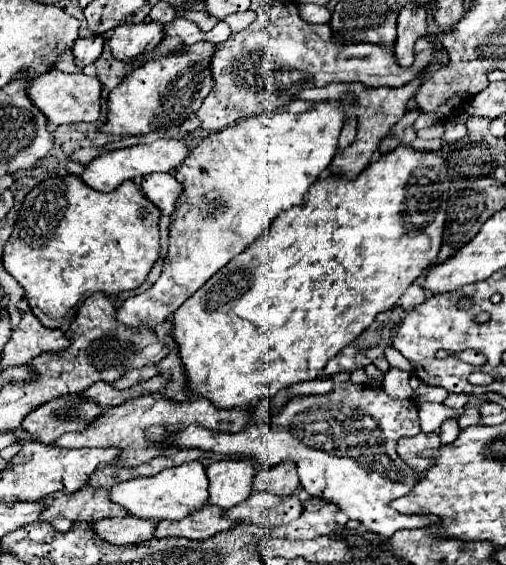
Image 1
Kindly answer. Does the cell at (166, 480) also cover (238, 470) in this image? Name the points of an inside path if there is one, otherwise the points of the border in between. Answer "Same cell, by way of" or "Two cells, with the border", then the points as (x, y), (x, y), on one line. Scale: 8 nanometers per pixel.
Two cells, with the border (206, 467), (207, 479), (209, 480), (209, 498), (207, 501), (208, 504)

